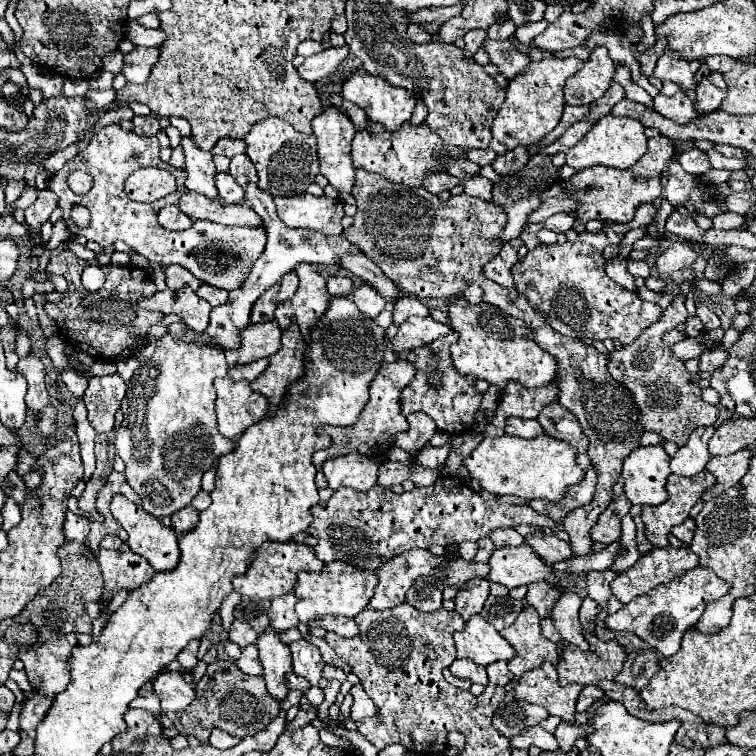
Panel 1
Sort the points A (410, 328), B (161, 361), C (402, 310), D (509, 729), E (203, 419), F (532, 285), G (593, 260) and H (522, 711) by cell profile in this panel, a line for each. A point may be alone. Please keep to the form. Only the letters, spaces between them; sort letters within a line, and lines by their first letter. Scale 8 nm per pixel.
A
B E
C
D H
F G

